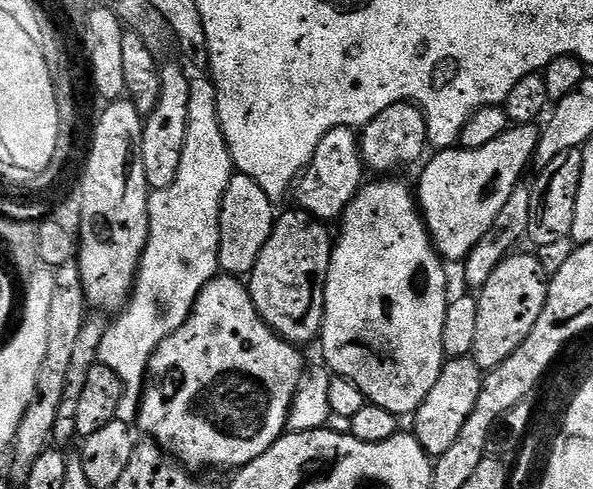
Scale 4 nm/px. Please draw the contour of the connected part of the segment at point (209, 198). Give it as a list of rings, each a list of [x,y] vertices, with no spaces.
[[[206,74],[198,77],[195,75],[188,90],[187,140],[184,142],[176,180],[167,189],[151,191],[148,202],[148,242],[142,255],[142,264],[138,267],[138,278],[134,281],[134,290],[124,311],[117,317],[119,320],[107,327],[99,348],[97,363],[108,366],[108,370],[112,370],[112,374],[116,374],[116,378],[120,378],[122,383],[123,413],[137,413],[142,399],[142,385],[146,371],[150,369],[154,351],[158,349],[160,342],[164,342],[172,333],[180,330],[180,326],[184,326],[200,290],[204,290],[204,286],[208,286],[208,282],[219,275],[220,210],[224,190],[228,190],[228,182],[235,172],[234,162],[230,159],[230,147],[226,144],[224,130],[220,126],[218,92],[214,88],[214,81]]]

